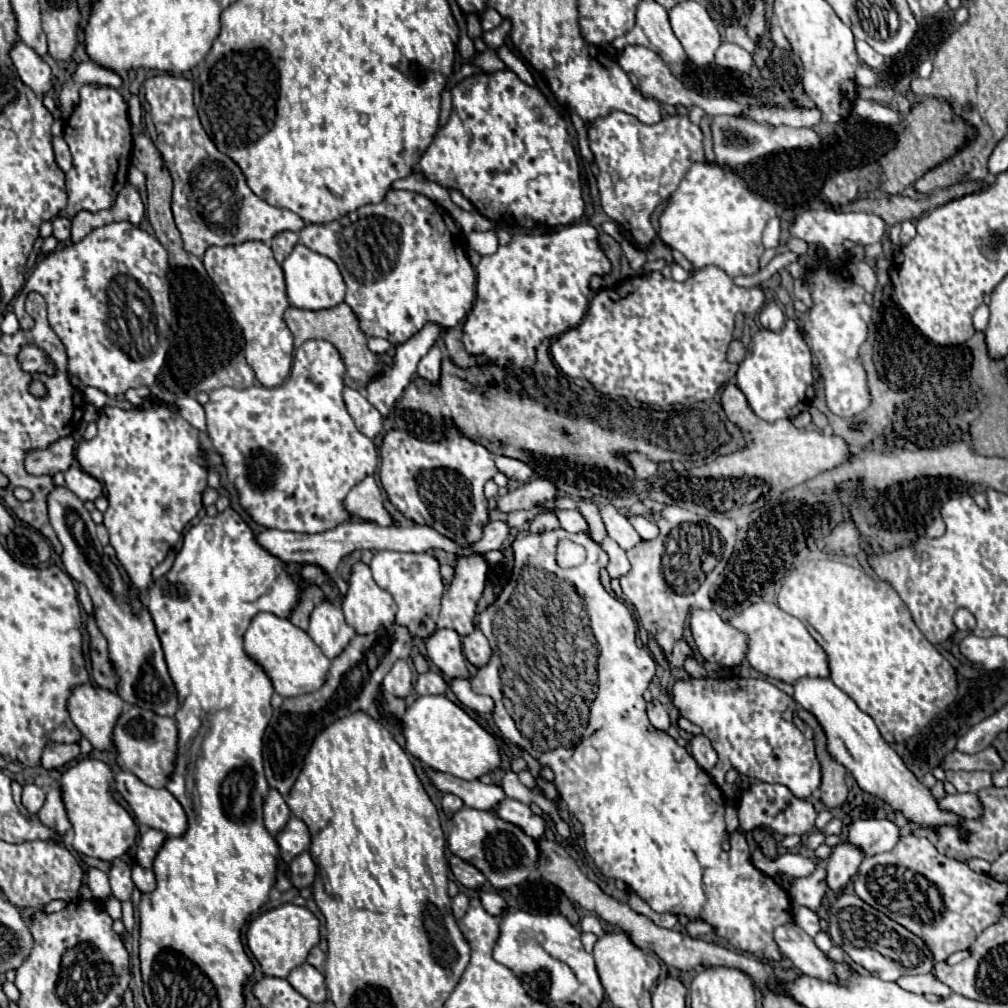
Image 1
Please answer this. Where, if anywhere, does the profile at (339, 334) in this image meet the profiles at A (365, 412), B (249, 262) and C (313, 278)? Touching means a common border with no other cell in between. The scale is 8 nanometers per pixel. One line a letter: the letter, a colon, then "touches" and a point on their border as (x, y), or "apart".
A: touches (354, 388)
B: touches (286, 322)
C: touches (317, 309)

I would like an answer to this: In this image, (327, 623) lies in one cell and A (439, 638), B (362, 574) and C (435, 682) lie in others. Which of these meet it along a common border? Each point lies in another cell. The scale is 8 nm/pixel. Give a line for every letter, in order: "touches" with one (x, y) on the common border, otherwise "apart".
A: apart
B: touches (346, 621)
C: apart

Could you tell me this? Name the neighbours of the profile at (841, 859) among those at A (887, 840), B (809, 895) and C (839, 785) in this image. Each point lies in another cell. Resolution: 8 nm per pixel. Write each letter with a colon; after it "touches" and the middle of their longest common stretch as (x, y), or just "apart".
A: touches (857, 845)
B: touches (825, 877)
C: apart

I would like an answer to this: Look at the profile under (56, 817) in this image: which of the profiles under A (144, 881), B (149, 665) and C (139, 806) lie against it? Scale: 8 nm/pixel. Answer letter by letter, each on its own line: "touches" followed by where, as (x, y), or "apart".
A: apart
B: apart
C: apart

